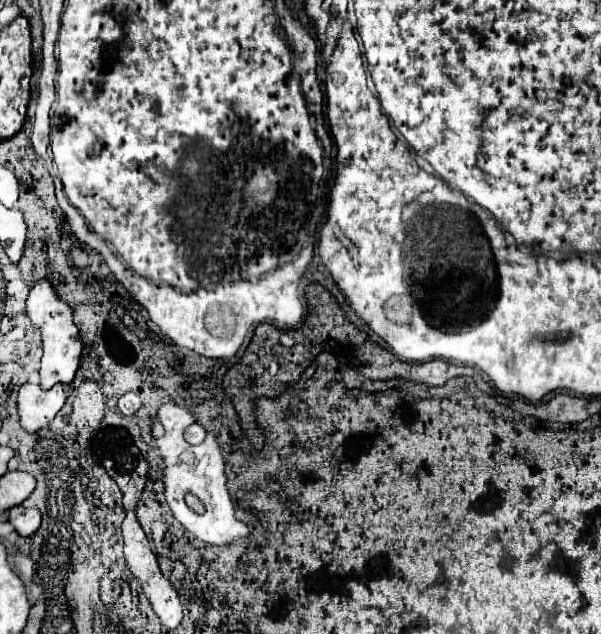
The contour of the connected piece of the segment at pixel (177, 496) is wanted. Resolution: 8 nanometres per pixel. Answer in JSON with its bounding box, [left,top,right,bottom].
[157,403,249,545]

